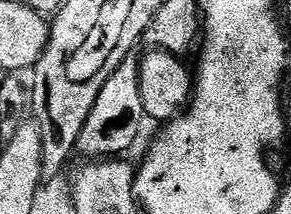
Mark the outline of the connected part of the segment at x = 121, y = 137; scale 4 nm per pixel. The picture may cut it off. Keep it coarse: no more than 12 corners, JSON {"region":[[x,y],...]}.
{"region":[[139,59],[105,81],[78,154],[122,156],[145,124]]}

